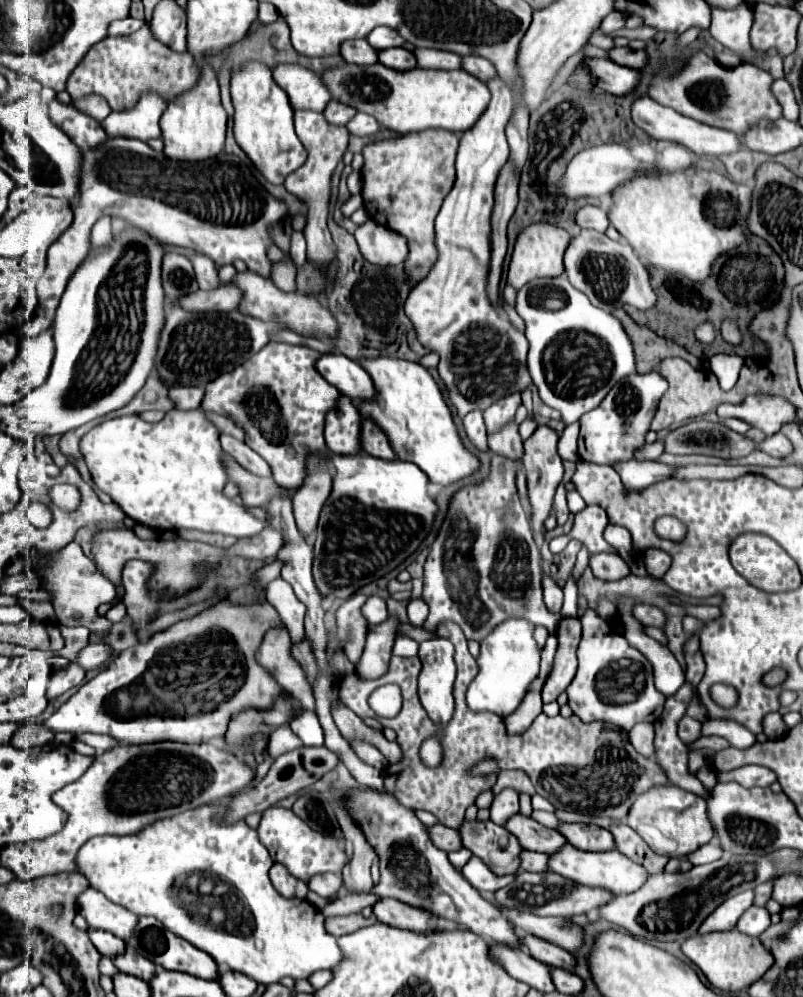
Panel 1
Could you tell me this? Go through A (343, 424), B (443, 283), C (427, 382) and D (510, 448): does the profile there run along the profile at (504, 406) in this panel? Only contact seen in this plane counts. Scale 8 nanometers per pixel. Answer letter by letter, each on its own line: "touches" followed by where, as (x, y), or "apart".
A: apart
B: touches (500, 399)
C: apart
D: touches (501, 427)

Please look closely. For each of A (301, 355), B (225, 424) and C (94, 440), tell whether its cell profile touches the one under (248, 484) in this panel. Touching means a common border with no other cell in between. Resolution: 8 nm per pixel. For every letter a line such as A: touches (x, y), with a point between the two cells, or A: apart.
A: touches (278, 484)
B: apart
C: touches (224, 466)

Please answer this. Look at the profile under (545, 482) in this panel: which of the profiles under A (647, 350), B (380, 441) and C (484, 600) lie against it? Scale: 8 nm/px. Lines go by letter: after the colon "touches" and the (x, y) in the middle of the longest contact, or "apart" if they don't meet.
A: apart
B: apart
C: touches (532, 530)

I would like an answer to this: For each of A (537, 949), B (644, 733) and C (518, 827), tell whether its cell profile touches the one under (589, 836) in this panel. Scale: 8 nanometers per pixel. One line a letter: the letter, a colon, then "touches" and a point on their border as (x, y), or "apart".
A: apart
B: apart
C: touches (562, 835)

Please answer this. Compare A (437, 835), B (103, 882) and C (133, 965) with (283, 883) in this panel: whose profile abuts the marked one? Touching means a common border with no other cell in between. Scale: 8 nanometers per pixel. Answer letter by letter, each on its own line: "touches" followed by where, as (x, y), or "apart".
A: apart
B: touches (276, 889)
C: apart

